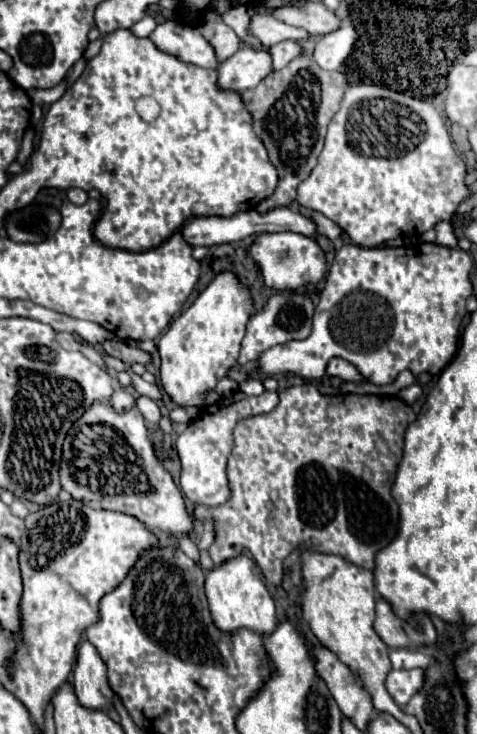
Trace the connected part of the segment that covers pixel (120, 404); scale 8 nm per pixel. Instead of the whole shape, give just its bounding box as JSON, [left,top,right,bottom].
[111,389,136,412]

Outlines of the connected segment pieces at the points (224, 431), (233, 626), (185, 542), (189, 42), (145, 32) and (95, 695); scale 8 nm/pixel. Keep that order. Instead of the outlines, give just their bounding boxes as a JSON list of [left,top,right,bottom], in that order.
[[176,391,278,507],[206,555,276,635],[180,537,200,561],[148,21,216,69],[130,15,156,37],[73,641,112,711]]

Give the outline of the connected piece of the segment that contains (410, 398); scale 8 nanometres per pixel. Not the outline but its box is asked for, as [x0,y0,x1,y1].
[398,383,422,405]

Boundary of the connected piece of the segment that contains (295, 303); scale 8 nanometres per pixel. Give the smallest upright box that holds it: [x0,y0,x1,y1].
[238,291,314,363]

